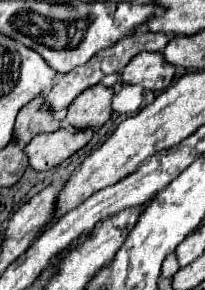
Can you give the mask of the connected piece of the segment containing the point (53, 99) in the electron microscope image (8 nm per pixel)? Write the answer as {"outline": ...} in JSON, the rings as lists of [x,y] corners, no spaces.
{"outline":[[[145,30],[133,34],[131,38],[123,38],[123,42],[117,42],[115,46],[111,46],[111,50],[101,50],[99,54],[95,54],[95,58],[91,58],[91,60],[85,62],[83,66],[77,66],[75,70],[63,74],[63,78],[51,88],[51,92],[45,94],[45,104],[43,104],[43,108],[49,110],[49,112],[53,112],[53,114],[57,114],[59,110],[67,108],[83,90],[87,90],[87,88],[99,84],[99,80],[101,80],[103,76],[113,74],[113,72],[121,74],[123,68],[129,64],[129,60],[131,60],[133,56],[137,56],[139,52],[143,52],[143,50],[147,50],[147,52],[161,52],[161,50],[167,46],[169,40],[171,40],[171,36],[167,36],[167,34],[163,34],[163,32],[145,32]]]}

